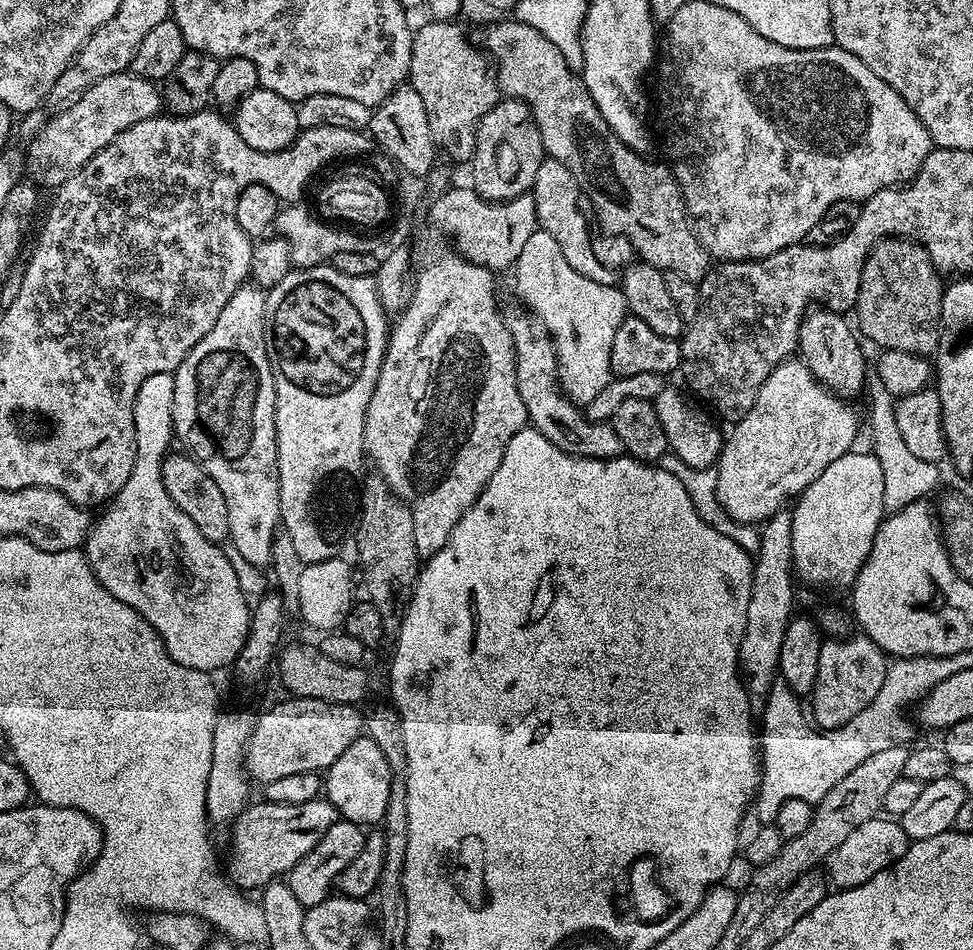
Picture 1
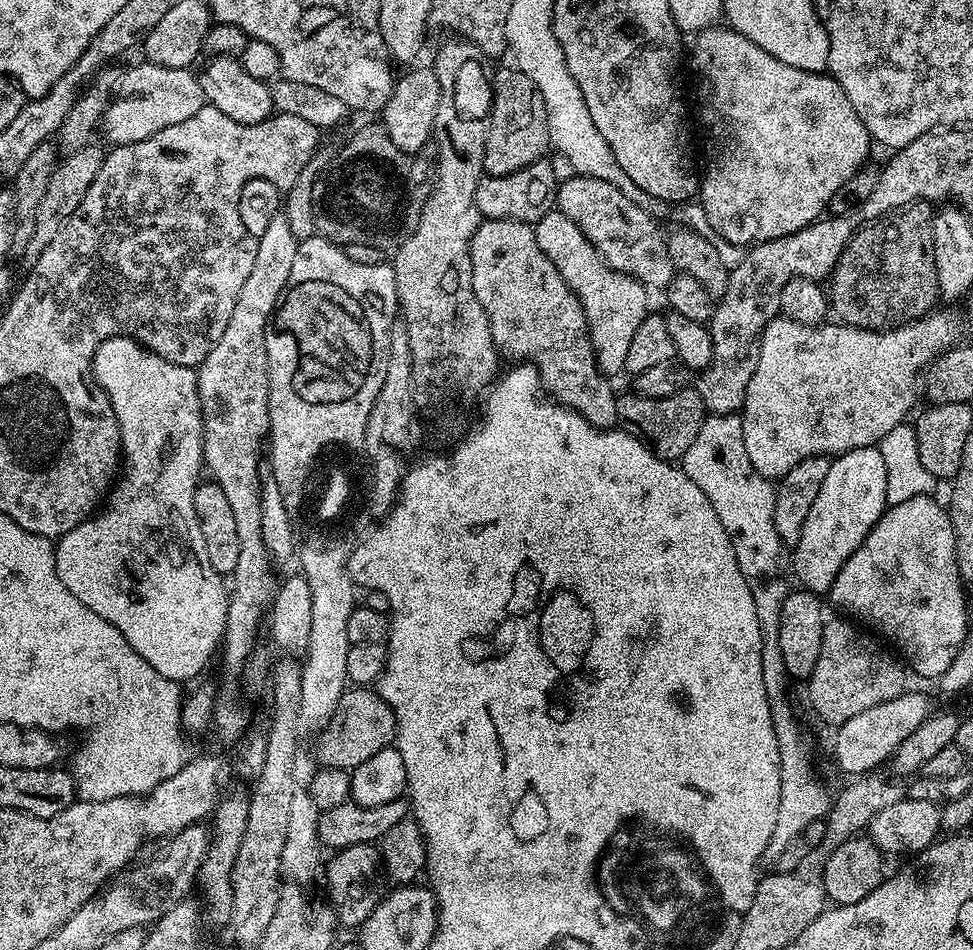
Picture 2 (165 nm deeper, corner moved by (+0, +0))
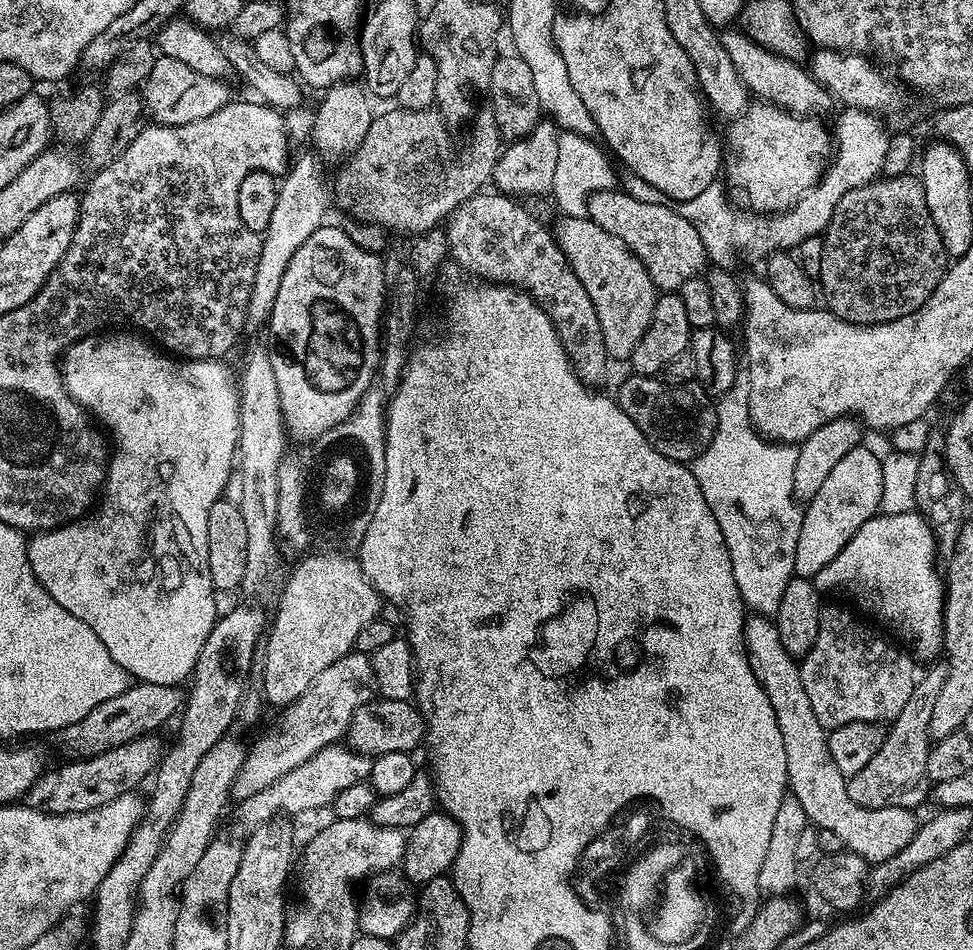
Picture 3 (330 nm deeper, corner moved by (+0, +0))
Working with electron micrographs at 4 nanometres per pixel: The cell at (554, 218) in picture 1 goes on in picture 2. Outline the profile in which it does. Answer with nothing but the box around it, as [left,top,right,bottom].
[554,174,677,290]

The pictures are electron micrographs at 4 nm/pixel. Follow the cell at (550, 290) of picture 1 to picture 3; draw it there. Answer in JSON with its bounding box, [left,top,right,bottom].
[554,215,658,361]

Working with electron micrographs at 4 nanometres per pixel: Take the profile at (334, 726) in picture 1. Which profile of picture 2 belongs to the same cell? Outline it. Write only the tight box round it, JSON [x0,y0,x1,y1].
[314,686,396,768]

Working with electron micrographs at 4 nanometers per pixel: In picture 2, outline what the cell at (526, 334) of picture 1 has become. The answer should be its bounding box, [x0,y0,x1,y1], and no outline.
[470,219,618,430]

